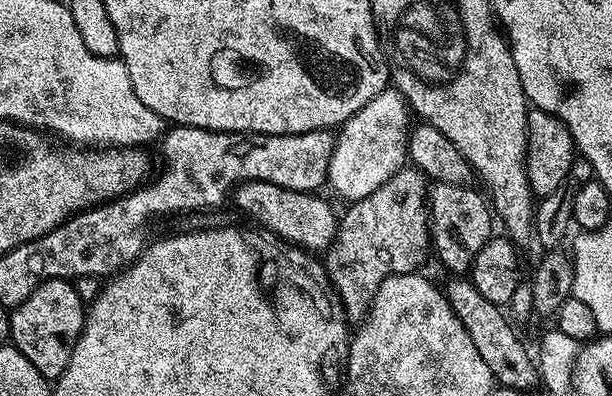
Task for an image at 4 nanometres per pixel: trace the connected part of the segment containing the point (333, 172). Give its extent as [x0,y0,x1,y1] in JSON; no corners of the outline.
[327,87,410,202]

